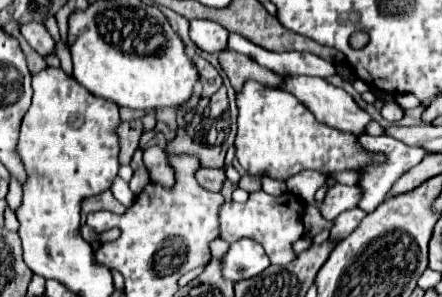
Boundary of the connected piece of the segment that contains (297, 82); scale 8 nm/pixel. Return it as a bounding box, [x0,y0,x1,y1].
[282,76,372,136]

